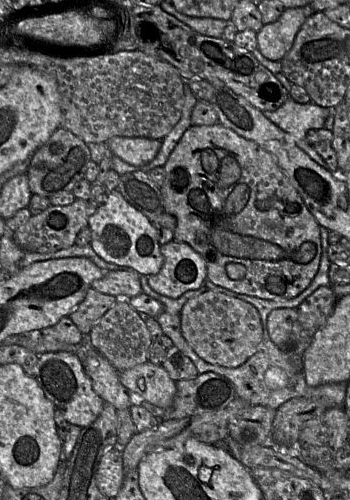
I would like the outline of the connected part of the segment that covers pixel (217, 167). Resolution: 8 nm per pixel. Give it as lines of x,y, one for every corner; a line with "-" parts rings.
220,123
210,126
191,125
184,132
163,168
165,178
161,186
161,194
165,212
173,215
177,221
174,240
188,244
202,256
206,264
207,281
239,294
276,301
293,299
311,284
318,272
322,255
320,225
307,209
297,190
292,186
284,171
278,166
272,154
257,143
240,136

